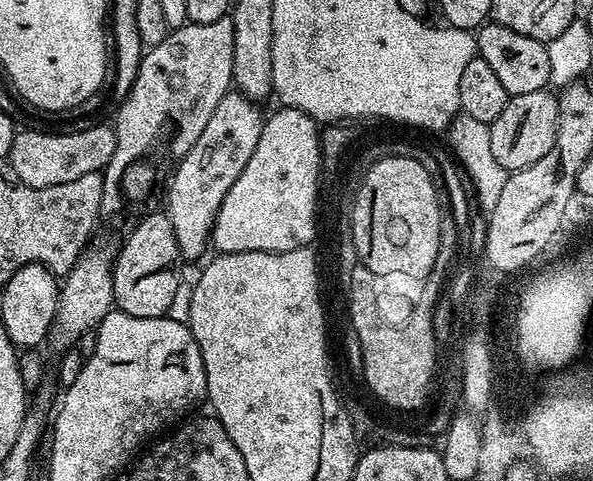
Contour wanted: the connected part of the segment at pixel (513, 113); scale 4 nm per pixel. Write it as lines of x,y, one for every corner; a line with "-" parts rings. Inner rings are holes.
546,89
510,95
505,108
501,111
501,116
497,116
497,120
489,124
491,127
489,144
493,144
493,156
497,164
504,166
507,171
527,168
554,148
559,99
551,93
550,89

